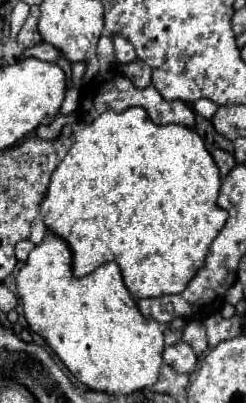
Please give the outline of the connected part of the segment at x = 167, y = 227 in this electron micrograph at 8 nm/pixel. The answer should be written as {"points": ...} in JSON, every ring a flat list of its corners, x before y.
{"points":[[131,106,131,108,123,110,123,112,105,110,93,122,89,122,87,126,83,126,81,130,77,130,75,144,69,148,67,156,59,162,59,166,51,174,47,192,43,194,41,218,43,218,45,226,49,228,49,232,61,236,69,244,69,248,71,248,71,270,73,270,75,276,87,276,89,272,93,272,95,268,99,268,103,262,115,260,121,266,125,286,129,288,129,292,135,298,155,298,155,296,161,296,161,294,179,294,179,292,185,290,185,286,193,278,195,270,203,264,203,258,205,258,205,254,207,254,213,238,217,236,217,232,225,226,227,210,221,210,217,206,219,188,221,188,219,168,213,162,211,154,207,152,207,148,205,148,205,144,203,144,203,140,201,140,199,134,195,134,187,126,179,126,179,124,161,124,161,126,153,124,145,116,145,110,141,106]]}

